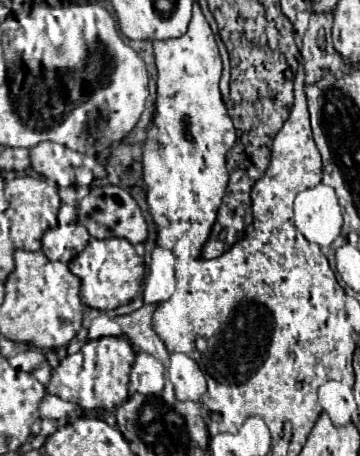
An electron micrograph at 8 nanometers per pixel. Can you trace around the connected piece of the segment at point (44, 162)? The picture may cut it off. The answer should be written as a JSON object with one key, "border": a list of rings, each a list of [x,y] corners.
{"border":[[[40,142],[38,146],[34,146],[30,150],[30,160],[32,168],[38,174],[42,174],[48,180],[54,180],[58,186],[90,184],[94,176],[102,178],[106,174],[102,164],[96,162],[94,166],[94,158],[76,154],[56,142]]]}

